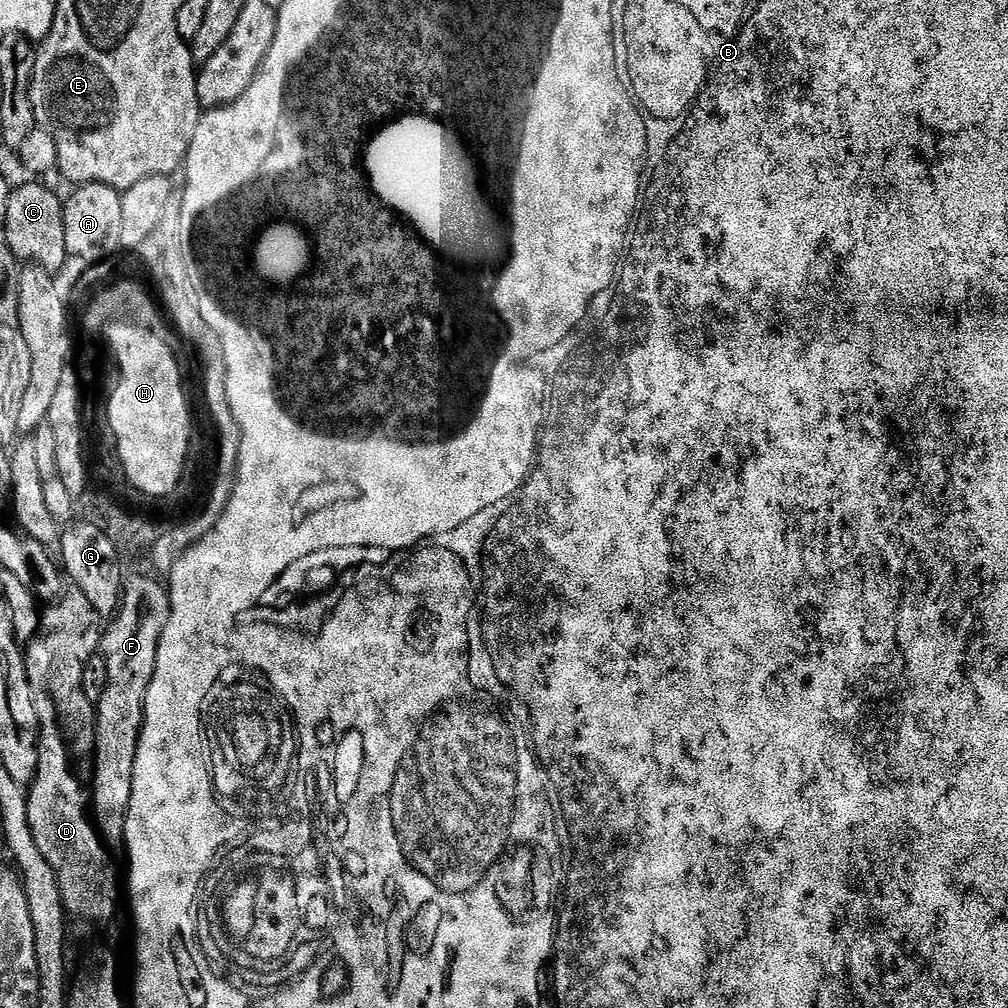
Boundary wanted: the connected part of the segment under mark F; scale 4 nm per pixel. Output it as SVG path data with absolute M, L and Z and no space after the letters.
M136 576L124 585L120 611L111 617L109 626L102 636L102 655L106 662L106 670L110 670L110 682L106 685L106 694L102 694L96 709L96 750L90 787L92 789L92 819L100 831L100 839L109 849L123 849L127 834L128 807L130 794L134 790L134 762L138 754L140 731L144 729L144 703L146 694L152 685L158 662L158 646L162 634L166 630L166 622L170 618L170 602L168 588L148 576Z

